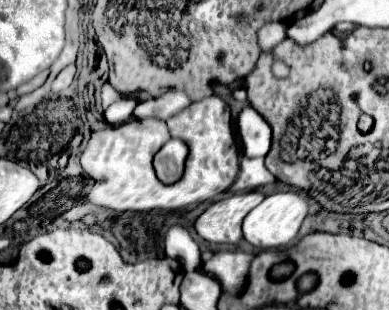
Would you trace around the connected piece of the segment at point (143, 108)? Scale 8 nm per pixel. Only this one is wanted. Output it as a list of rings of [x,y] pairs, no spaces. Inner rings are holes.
[[[168,90],[166,94],[158,96],[158,98],[148,98],[144,102],[138,104],[134,116],[138,118],[162,118],[162,120],[168,120],[170,116],[178,114],[182,108],[186,108],[190,104],[190,98],[184,94],[184,92],[174,92],[174,90]]]

